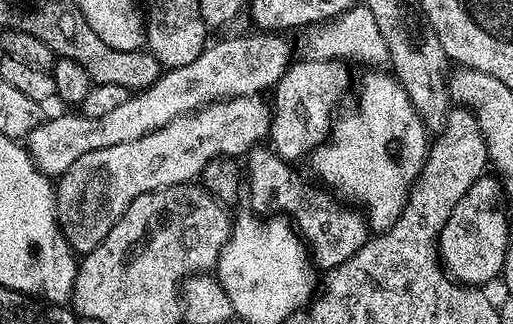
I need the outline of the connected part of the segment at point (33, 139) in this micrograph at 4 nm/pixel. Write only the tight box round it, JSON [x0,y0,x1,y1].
[25,34,289,178]

